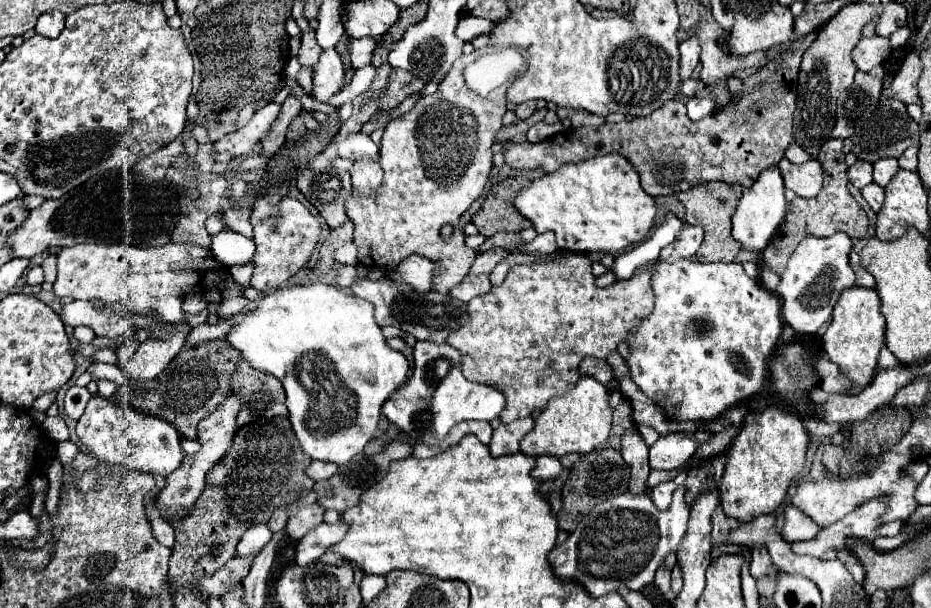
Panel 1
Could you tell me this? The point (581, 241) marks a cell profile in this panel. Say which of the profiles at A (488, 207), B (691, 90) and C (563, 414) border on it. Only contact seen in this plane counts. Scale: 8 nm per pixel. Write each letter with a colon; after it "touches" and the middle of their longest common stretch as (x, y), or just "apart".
A: touches (520, 212)
B: apart
C: apart

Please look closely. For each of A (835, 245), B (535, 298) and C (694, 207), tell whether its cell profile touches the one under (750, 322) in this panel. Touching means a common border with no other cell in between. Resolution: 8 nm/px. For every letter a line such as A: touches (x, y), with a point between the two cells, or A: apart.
A: touches (780, 307)
B: touches (653, 304)
C: touches (715, 261)

